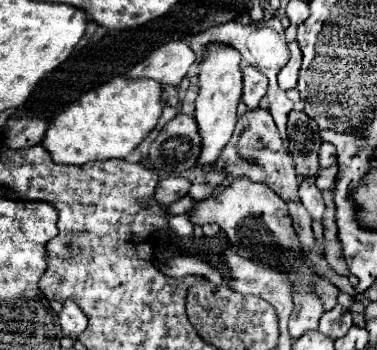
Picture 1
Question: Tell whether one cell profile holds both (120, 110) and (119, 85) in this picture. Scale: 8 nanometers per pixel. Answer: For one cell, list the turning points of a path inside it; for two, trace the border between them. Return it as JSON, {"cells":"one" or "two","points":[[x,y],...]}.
{"cells":"one","points":[[103,100]]}

